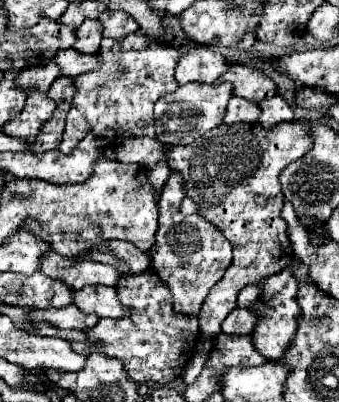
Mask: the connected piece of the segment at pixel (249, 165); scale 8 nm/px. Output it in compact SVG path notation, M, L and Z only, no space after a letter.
M311 121L279 123L273 131L257 127L257 123L221 123L201 135L201 139L195 139L193 145L175 145L169 149L169 167L183 173L187 197L199 205L199 213L217 225L233 245L233 261L227 275L209 291L201 307L201 337L221 333L221 323L237 307L237 293L245 285L261 285L267 277L293 263L295 255L289 243L287 223L281 217L285 197L281 195L279 175L289 163L301 159L313 147L309 127L313 127Z

